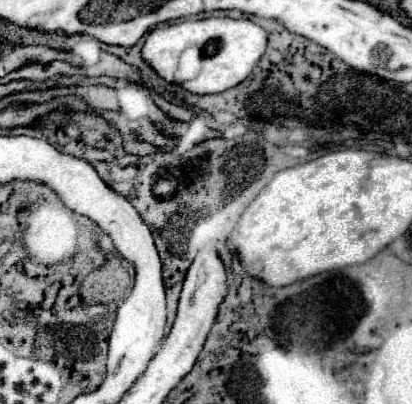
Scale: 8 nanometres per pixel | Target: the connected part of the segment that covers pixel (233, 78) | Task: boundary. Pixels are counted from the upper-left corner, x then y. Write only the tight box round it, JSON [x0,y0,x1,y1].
[142,17,268,95]

